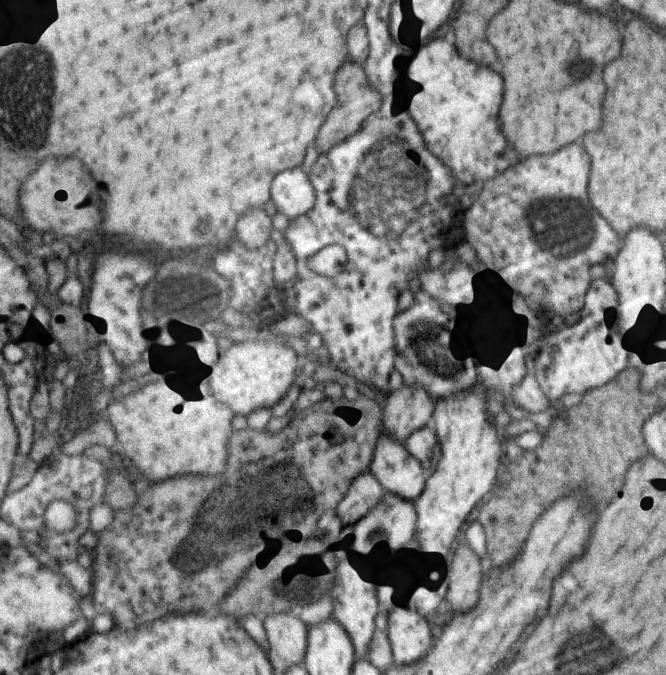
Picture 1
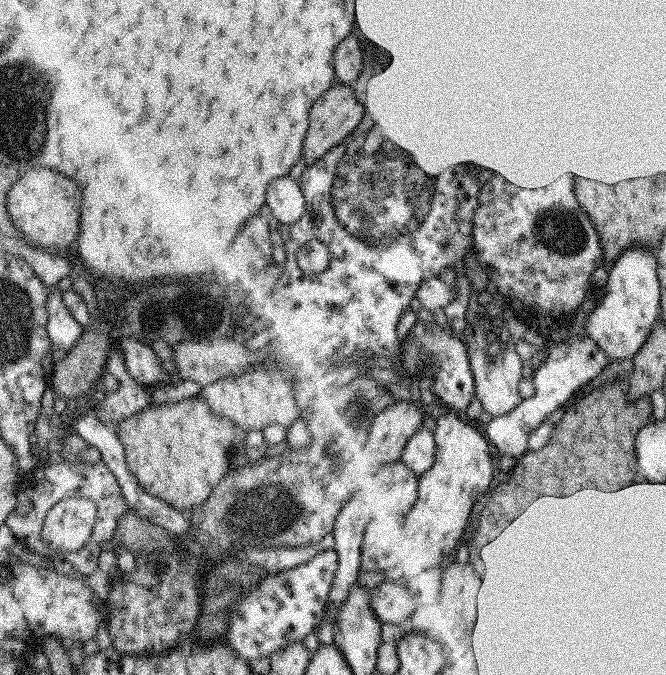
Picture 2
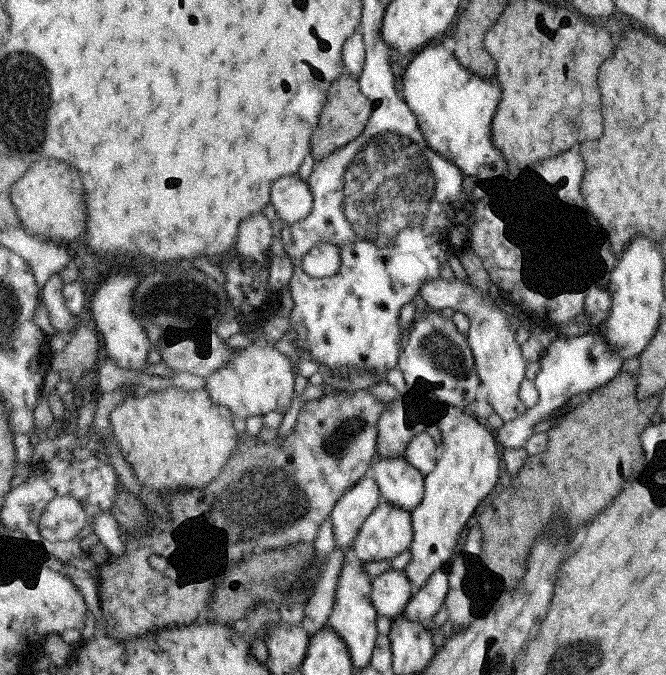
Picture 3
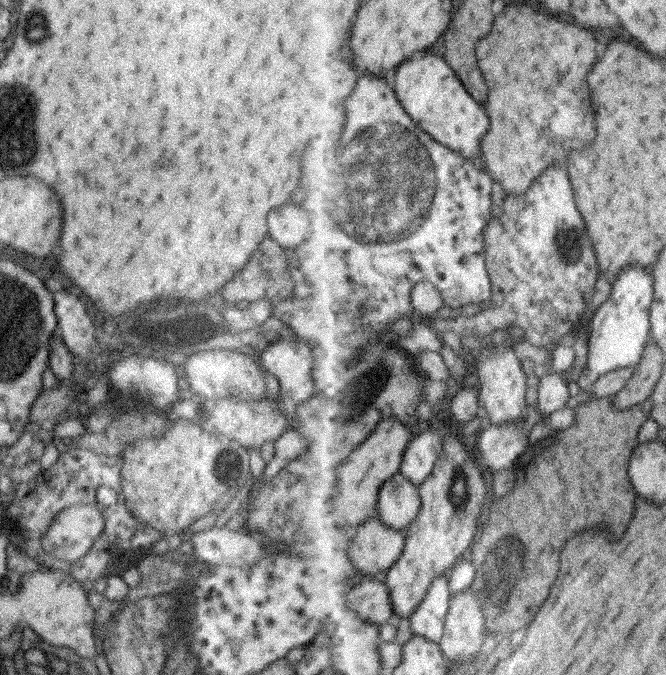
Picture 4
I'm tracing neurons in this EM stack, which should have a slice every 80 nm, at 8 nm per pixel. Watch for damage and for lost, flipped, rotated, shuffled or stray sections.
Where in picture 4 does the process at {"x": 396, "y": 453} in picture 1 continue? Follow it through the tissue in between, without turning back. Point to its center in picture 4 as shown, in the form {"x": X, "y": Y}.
{"x": 400, "y": 505}

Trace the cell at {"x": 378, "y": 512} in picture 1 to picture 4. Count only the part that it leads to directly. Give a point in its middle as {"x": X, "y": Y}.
{"x": 376, "y": 547}

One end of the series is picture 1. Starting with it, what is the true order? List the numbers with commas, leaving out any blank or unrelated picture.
1, 3, 2, 4

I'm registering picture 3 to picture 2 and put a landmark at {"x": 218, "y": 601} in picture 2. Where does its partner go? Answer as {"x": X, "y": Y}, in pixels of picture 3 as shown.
{"x": 215, "y": 596}

